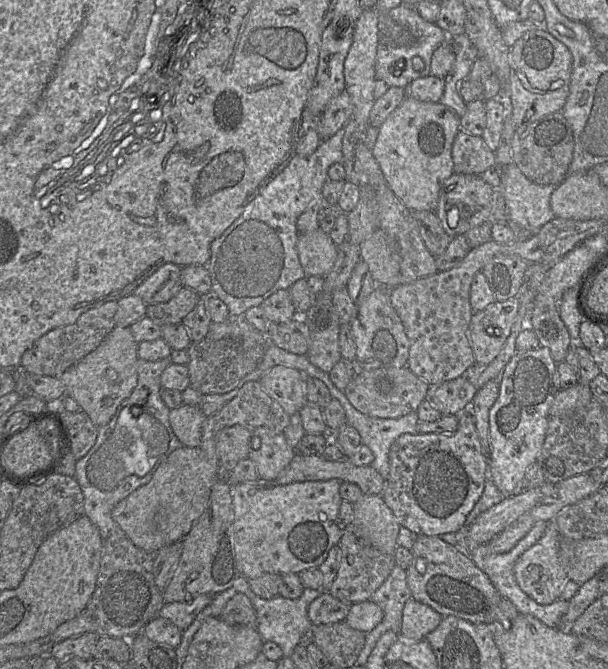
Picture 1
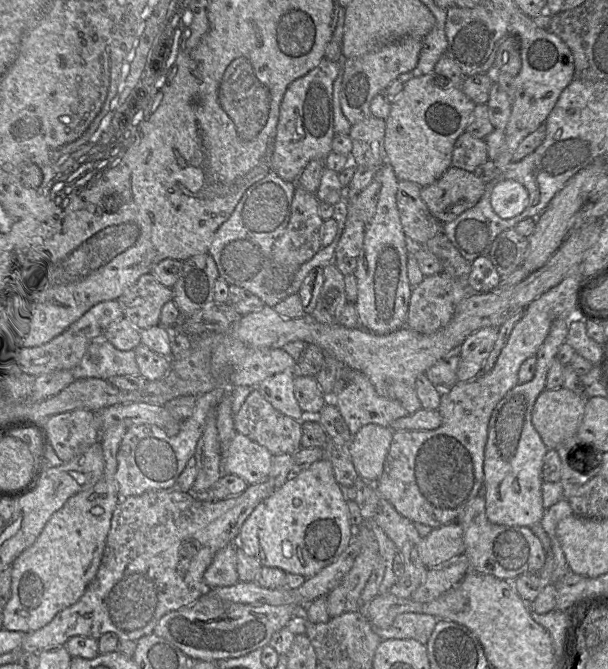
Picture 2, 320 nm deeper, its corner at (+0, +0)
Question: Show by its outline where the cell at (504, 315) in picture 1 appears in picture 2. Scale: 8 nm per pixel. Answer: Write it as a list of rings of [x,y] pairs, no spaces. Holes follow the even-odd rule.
[[[484,327],[469,335],[458,349],[460,362],[457,369],[458,381],[475,379],[494,347],[499,327]]]

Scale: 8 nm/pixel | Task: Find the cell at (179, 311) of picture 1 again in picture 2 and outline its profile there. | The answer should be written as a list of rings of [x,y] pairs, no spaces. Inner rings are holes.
[[[152,273],[142,275],[117,299],[123,316],[140,330],[159,324],[163,305],[173,299],[172,288],[161,284]]]

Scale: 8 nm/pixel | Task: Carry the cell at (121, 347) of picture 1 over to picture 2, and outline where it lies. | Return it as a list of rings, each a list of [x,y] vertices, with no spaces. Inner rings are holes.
[[[117,424],[101,430],[99,442],[104,455],[104,473],[101,479],[92,488],[70,497],[51,516],[34,544],[26,548],[12,563],[11,597],[1,610],[3,629],[25,634],[39,630],[61,610],[75,604],[95,578],[104,553],[113,511],[120,501],[118,483],[115,478],[117,453],[127,428],[124,424]]]

